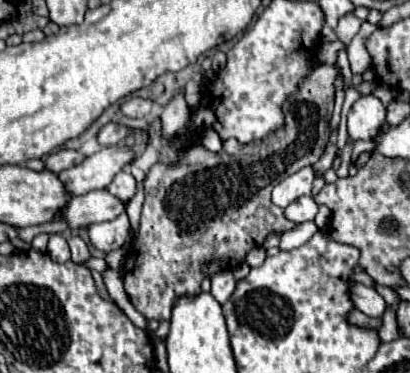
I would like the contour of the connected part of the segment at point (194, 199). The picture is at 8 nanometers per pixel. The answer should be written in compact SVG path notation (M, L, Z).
M318 64L312 70L310 78L306 78L300 84L300 92L284 104L284 114L286 114L284 128L268 134L262 140L240 144L238 140L230 138L224 142L220 154L208 152L202 146L192 146L178 166L166 166L156 162L148 170L144 180L144 208L140 218L140 234L134 242L134 248L130 248L122 270L126 294L132 306L146 320L168 322L176 296L180 294L196 296L200 292L200 282L204 278L208 276L212 278L222 270L232 270L234 266L242 264L246 254L252 248L262 246L262 242L270 232L284 234L286 230L296 226L294 222L284 218L282 208L272 204L270 192L284 178L292 176L294 172L306 166L312 166L324 152L330 134L330 118L334 110L334 92L336 92L334 82L338 76L340 76L338 64Z

